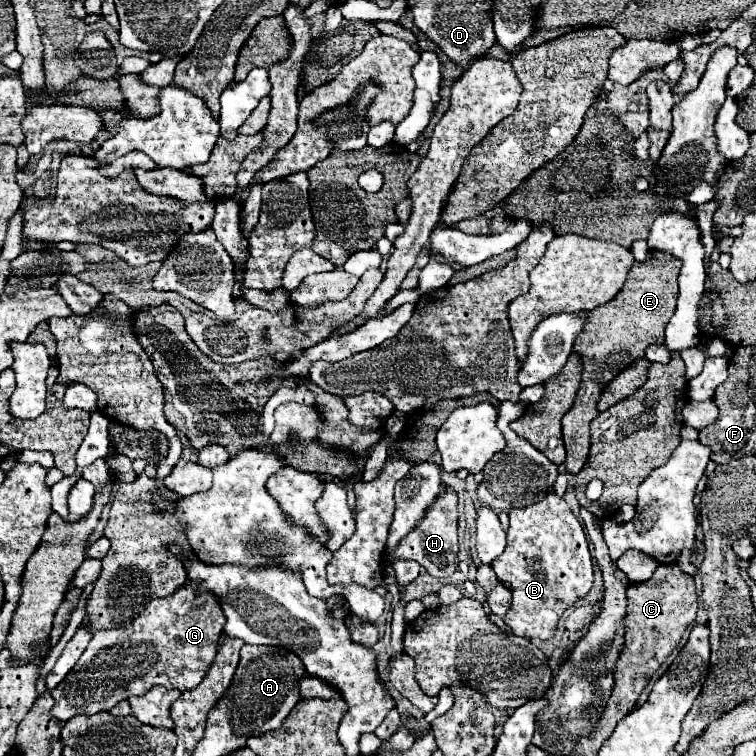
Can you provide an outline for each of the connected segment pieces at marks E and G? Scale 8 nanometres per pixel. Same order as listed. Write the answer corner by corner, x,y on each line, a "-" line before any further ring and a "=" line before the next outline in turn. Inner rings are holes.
650,250
646,260
642,262
634,262
632,270
628,272
628,280
622,286
622,290
604,306
594,308
588,316
588,324
584,326
584,332
576,338
574,344
574,352
580,356
582,360
582,384
578,390
578,396
574,400
574,406
566,412
566,416
562,418
562,436
564,436
564,444
566,444
566,472
570,474
578,474
588,458
588,450
590,450
590,422
598,416
598,400
600,394
604,392
604,388
622,372
626,370
632,362
644,358
644,352
648,346
652,344
664,344
664,328
672,316
672,312
676,310
676,296
678,296
678,274
680,274
680,260
676,256
670,256
666,252
658,252
658,250
=
186,582
168,598
152,600
148,608
134,620
134,624
120,630
100,630
92,636
76,666
52,690
52,698
56,702
50,710
52,716
60,722
66,722
76,714
96,714
100,710
110,710
120,700
128,700
130,696
144,696
152,686
174,688
180,692
196,688
216,658
218,640
224,624
224,612
220,612
220,604
216,604
216,598
208,594
196,596
196,584

